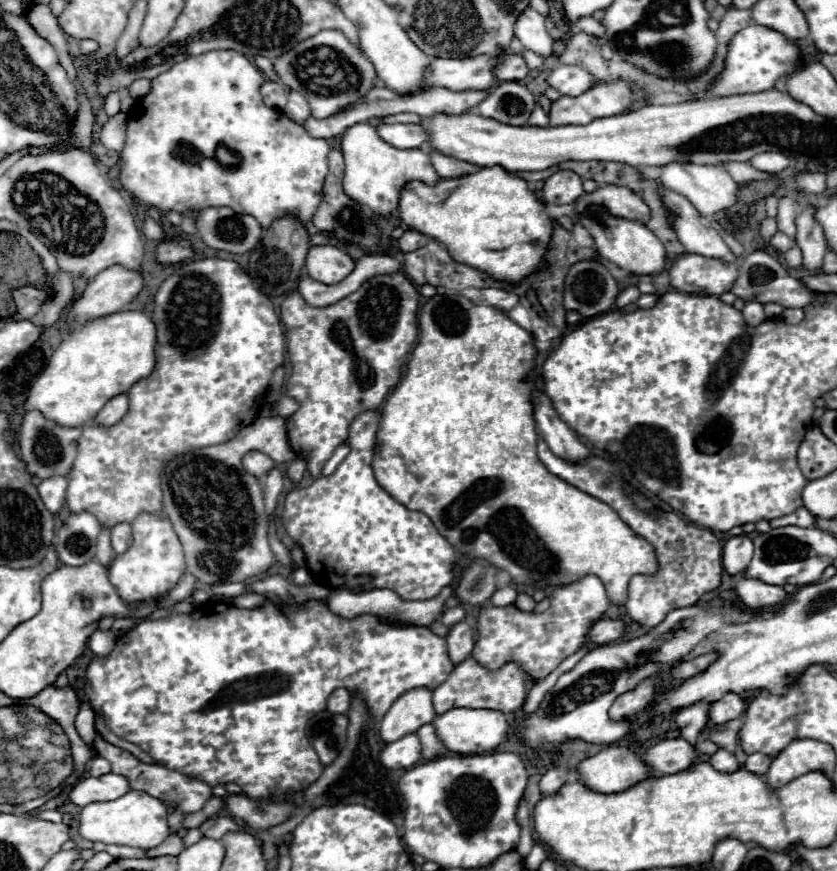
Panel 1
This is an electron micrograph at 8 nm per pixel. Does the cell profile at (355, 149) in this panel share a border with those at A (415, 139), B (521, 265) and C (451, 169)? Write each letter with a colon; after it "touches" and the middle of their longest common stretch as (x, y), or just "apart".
A: touches (394, 145)
B: touches (406, 183)
C: touches (432, 164)

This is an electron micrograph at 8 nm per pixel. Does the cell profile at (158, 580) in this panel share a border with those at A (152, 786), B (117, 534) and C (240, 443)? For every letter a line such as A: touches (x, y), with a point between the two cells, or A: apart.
A: apart
B: touches (129, 542)
C: touches (178, 539)

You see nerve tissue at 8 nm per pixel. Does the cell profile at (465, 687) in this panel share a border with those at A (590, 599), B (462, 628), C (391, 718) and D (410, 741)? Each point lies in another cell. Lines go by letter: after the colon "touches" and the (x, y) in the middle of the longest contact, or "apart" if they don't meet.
A: touches (501, 665)
B: touches (463, 659)
C: touches (432, 704)
D: apart

